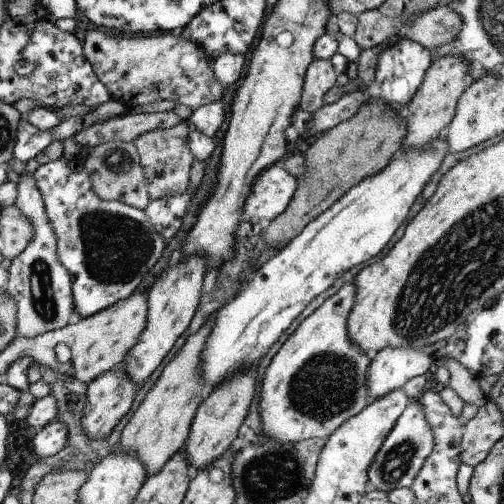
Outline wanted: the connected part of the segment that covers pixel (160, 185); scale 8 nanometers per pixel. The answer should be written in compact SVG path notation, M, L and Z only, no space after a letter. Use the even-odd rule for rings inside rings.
M180 121L169 129L156 129L136 137L132 144L138 155L150 201L184 194L189 187L189 172L194 160L186 144L189 124Z

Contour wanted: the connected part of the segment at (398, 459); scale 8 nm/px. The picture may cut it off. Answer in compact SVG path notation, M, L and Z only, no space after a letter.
M417 398L409 399L408 402L409 404L405 406L389 435L381 444L367 472L367 481L373 484L376 490L386 494L394 489L410 488L434 446L431 428L424 418L421 406L417 404Z

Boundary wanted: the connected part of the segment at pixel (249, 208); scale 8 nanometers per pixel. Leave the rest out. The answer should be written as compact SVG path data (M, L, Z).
M274 164L253 182L251 194L242 207L243 214L271 221L285 210L296 190L296 180Z

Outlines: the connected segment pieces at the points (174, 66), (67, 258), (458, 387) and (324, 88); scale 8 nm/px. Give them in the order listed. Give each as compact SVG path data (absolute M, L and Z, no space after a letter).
M87 30L83 36L82 52L87 63L92 67L94 76L109 92L110 99L121 102L128 108L151 104L156 100L168 100L191 111L201 106L220 101L222 87L217 83L211 68L211 58L204 50L187 37L179 34L161 34L161 36L127 36L116 34L111 36L103 30Z
M79 155L71 159L60 157L39 166L32 174L44 205L46 218L55 234L57 261L72 278L74 319L92 316L128 298L161 257L166 243L153 231L143 210L126 206L118 201L101 201L92 192L89 176L84 173L79 158Z
M449 357L443 358L441 363L445 364L449 372L448 388L463 401L477 408L486 404L484 394L479 389L478 379L473 377L465 368L461 367L455 360Z
M315 59L309 64L303 78L298 108L310 115L322 108L322 96L336 84L337 75L328 59Z

